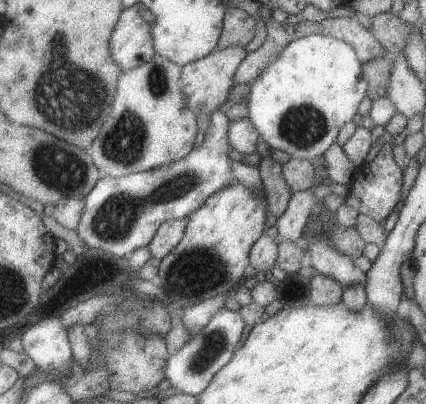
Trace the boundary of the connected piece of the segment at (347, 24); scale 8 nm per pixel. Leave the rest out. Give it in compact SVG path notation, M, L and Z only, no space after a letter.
M325 18L321 21L300 21L294 25L292 38L299 39L309 34L331 36L355 50L359 63L371 61L375 57L383 57L387 52L379 45L379 41L371 35L371 31L354 18Z

